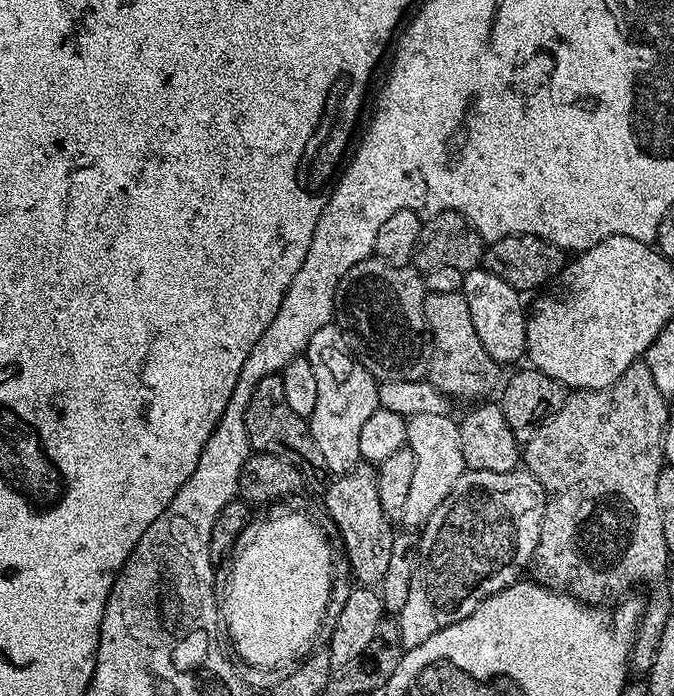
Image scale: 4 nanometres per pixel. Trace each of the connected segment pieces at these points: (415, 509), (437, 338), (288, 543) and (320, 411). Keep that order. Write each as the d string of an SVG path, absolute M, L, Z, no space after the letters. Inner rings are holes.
M418 414L407 417L406 444L414 454L414 479L410 481L410 491L399 523L408 530L423 529L424 523L446 502L450 490L465 474L462 458L462 442L460 426L451 415Z
M463 291L454 294L428 292L424 298L424 323L430 337L430 359L426 379L452 402L480 402L491 397L488 395L492 391L495 393L501 383L502 368L494 362L494 358L490 358L490 354L486 354L486 349L474 330L474 321L470 319L470 306L466 306Z
M288 512L285 516L272 516L257 524L256 521L248 523L236 539L231 560L228 589L222 592L222 624L228 627L228 636L237 654L256 668L276 668L287 660L295 661L315 638L324 620L324 611L330 608L334 569L332 548L327 538L310 517L300 512Z
M335 323L322 326L314 338L310 338L306 357L318 382L318 400L312 415L307 417L310 434L322 450L325 469L332 474L343 474L361 463L358 438L362 426L370 419L370 414L380 407L378 380L367 372L365 365L356 359L348 346L348 337Z

